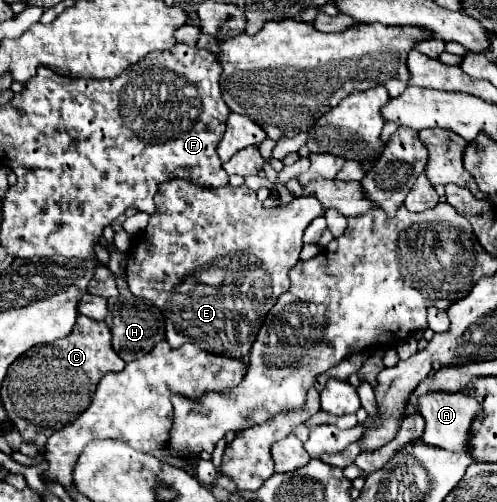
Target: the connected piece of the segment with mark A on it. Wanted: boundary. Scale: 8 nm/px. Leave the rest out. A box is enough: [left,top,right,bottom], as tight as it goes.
[420,393,480,455]

